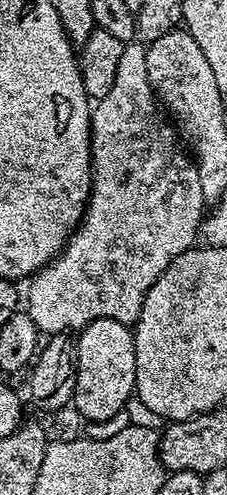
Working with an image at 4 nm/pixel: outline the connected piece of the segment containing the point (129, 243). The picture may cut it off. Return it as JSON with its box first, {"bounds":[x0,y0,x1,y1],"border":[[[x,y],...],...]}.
{"bounds":[26,44,206,335],"border":[[[125,44],[122,59],[118,59],[118,71],[114,75],[114,87],[110,87],[110,92],[102,100],[95,102],[92,109],[92,189],[88,192],[88,204],[85,205],[84,215],[72,236],[69,237],[68,244],[44,268],[34,274],[30,281],[32,286],[28,289],[26,316],[36,324],[37,330],[41,334],[64,335],[72,331],[68,329],[79,331],[94,319],[116,319],[118,323],[123,325],[135,326],[142,311],[142,303],[146,299],[150,287],[154,287],[156,280],[163,275],[166,267],[170,267],[170,263],[174,263],[174,259],[178,259],[178,255],[182,255],[197,244],[198,234],[202,229],[202,216],[206,211],[202,187],[198,183],[198,171],[193,158],[182,148],[181,142],[178,140],[177,130],[166,120],[165,114],[157,102],[156,94],[152,91],[152,84],[146,75],[147,54],[148,50],[143,44]]]}

